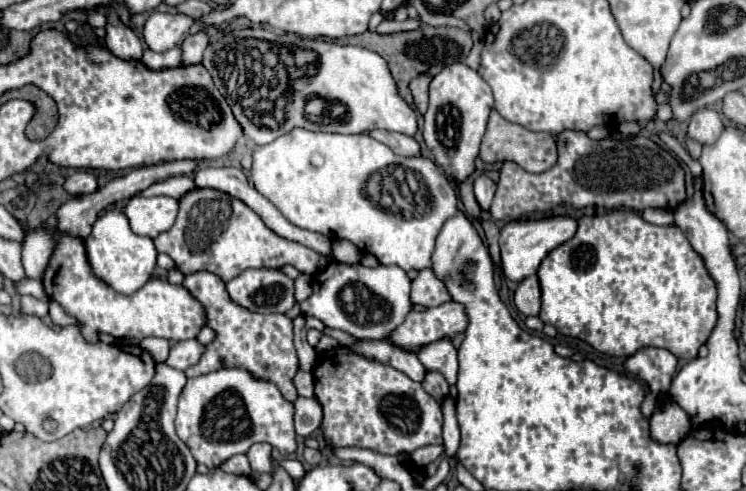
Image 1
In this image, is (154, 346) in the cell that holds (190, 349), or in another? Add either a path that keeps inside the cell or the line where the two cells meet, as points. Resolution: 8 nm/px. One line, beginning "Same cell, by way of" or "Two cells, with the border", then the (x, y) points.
Two cells, with the border (165, 363), (167, 361), (167, 358), (169, 357), (169, 352), (172, 348), (173, 343)

